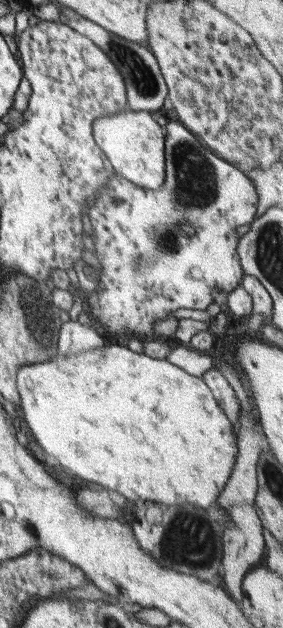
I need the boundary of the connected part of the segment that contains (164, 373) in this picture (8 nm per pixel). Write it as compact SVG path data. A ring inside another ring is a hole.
M110 345L88 349L77 355L61 355L52 359L20 365L16 371L16 387L20 393L20 405L24 413L24 421L28 423L37 443L43 448L50 459L55 459L57 465L69 469L69 473L83 477L87 481L99 483L108 490L115 490L129 500L155 501L167 506L179 506L180 503L193 503L206 511L218 500L220 493L229 481L231 472L238 458L238 431L234 432L232 421L224 409L216 402L209 386L201 377L189 375L184 369L158 358L150 358L146 354L134 352L126 346Z

